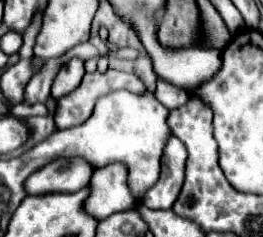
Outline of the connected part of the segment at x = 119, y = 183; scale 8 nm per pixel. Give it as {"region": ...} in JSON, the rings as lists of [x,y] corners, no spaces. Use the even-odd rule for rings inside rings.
{"region":[[[108,164],[96,168],[90,180],[90,194],[84,200],[84,212],[94,220],[104,220],[106,216],[122,210],[134,208],[136,202],[126,184],[126,166]]]}

